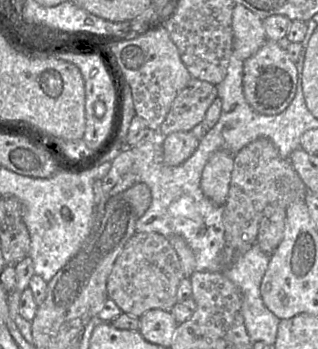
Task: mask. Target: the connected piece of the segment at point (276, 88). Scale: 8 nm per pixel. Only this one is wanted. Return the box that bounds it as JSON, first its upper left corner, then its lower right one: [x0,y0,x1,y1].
[243,39,297,115]

